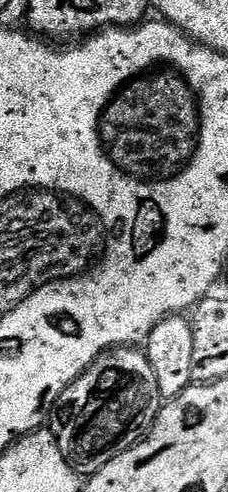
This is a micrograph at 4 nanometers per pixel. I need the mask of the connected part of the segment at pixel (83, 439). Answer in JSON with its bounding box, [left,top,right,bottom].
[48,346,163,474]

